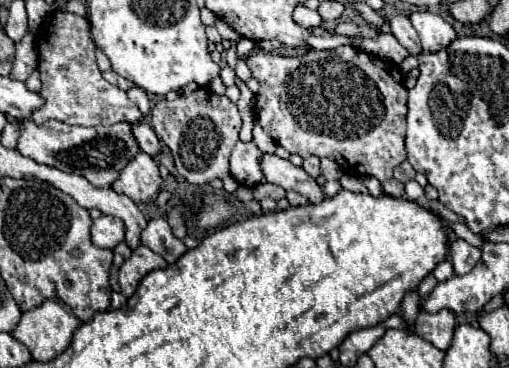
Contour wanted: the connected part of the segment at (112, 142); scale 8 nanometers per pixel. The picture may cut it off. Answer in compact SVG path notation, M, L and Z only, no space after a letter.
M26 120L22 134L18 138L18 152L40 164L84 176L90 184L98 188L110 188L118 178L120 170L128 166L140 152L132 128L134 126L126 122L114 126L84 128L84 126L70 126L60 120L48 120L44 126L36 126L32 120Z

